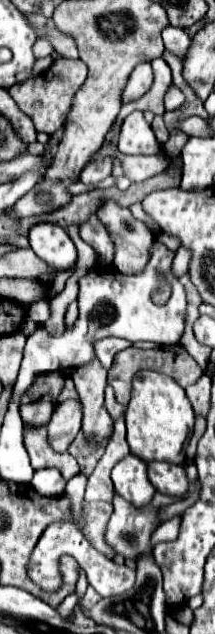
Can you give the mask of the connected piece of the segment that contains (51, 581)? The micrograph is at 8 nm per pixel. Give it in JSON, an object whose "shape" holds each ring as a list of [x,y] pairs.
{"shape":[[[55,521],[51,523],[37,547],[33,549],[33,557],[31,557],[31,565],[29,565],[29,577],[39,583],[43,589],[47,591],[53,591],[53,589],[59,589],[61,585],[61,577],[59,577],[59,557],[61,555],[71,555],[77,559],[77,563],[85,569],[87,573],[87,581],[91,587],[95,587],[95,591],[101,595],[101,597],[111,597],[111,595],[121,595],[125,593],[127,589],[131,589],[135,585],[135,569],[127,567],[125,563],[123,565],[117,565],[113,559],[107,559],[103,553],[99,553],[85,537],[83,533],[77,529],[75,523],[71,521]]]}

